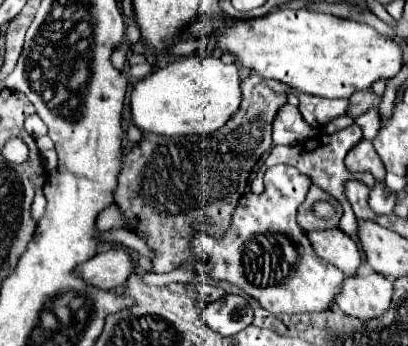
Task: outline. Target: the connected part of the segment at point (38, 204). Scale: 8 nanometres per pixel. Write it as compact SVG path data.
M39 187L39 191L35 191L35 201L33 201L31 211L33 211L33 219L35 219L35 221L39 221L39 217L41 217L43 211L45 211L45 195L43 195L43 189L41 189L41 187Z

